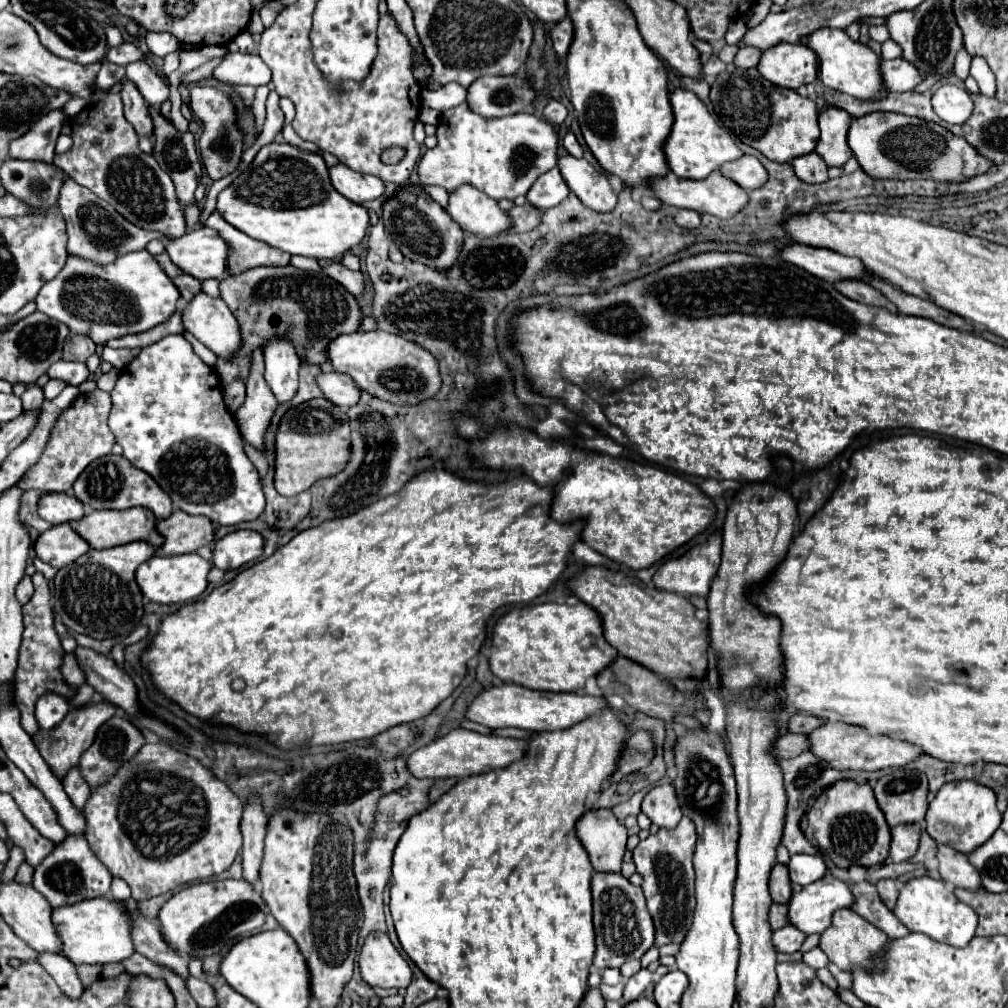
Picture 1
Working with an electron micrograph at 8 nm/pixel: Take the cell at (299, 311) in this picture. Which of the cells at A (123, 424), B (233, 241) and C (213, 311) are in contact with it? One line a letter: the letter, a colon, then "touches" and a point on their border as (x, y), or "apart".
A: touches (219, 377)
B: touches (258, 265)
C: touches (238, 326)

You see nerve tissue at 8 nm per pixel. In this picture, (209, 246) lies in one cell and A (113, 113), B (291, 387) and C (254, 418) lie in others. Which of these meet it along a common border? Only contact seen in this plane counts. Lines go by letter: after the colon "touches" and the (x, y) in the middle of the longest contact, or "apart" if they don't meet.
A: touches (176, 236)
B: apart
C: apart

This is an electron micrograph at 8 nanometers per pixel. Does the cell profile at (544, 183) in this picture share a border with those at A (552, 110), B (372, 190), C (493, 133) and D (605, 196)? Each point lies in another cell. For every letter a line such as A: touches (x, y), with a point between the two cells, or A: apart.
A: apart
B: apart
C: touches (538, 177)
D: touches (563, 178)

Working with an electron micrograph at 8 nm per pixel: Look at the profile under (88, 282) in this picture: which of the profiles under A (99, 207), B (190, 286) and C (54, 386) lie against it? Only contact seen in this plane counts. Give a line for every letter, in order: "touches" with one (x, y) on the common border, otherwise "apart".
A: touches (106, 263)
B: touches (176, 287)
C: apart

